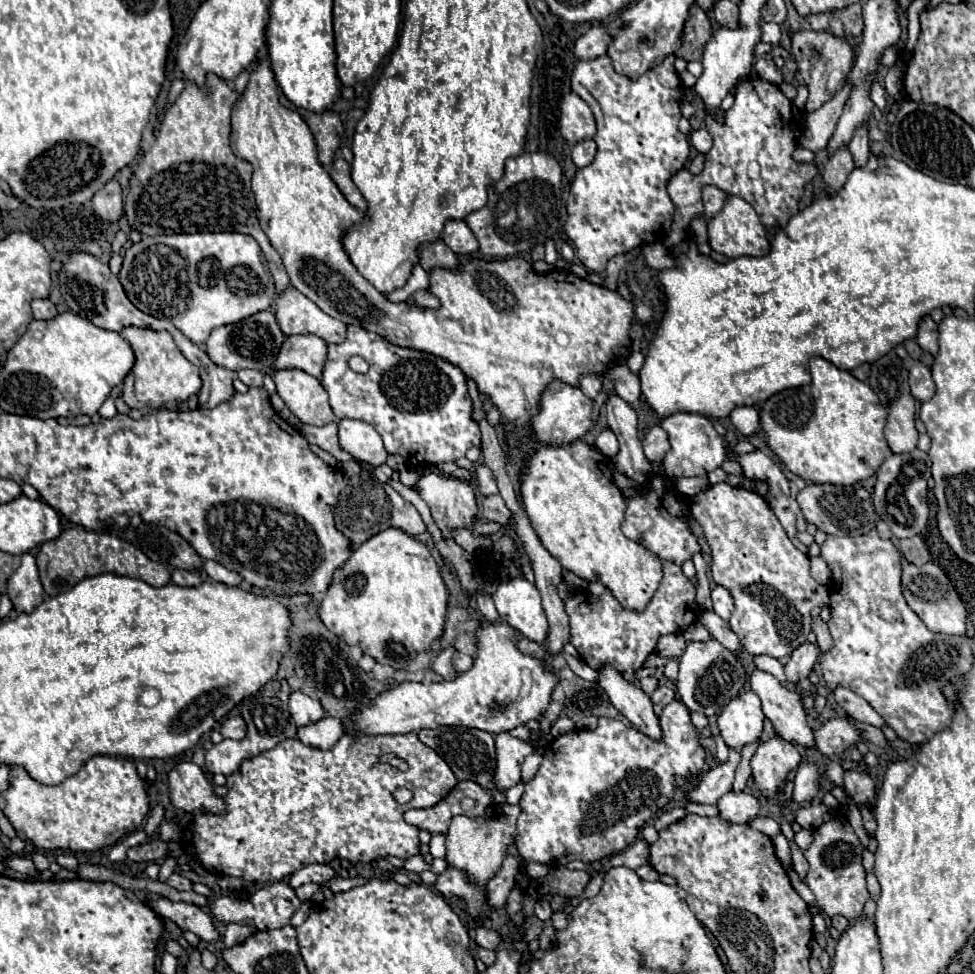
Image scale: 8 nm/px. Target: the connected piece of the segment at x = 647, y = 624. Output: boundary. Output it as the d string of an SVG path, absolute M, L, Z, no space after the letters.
M665 562L663 572L665 574L655 596L641 612L619 606L619 600L609 590L605 590L601 596L579 592L565 600L565 612L569 614L571 622L569 642L577 648L579 658L583 658L585 664L589 664L591 668L611 664L619 672L635 672L655 650L655 644L661 636L683 632L699 618L699 606L695 602L695 584L683 574L681 566Z

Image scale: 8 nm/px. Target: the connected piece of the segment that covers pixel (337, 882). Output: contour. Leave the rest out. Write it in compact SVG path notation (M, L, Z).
M341 877L333 878L329 881L329 885L327 886L329 889L334 893L337 894L339 892L346 892L347 890L351 889L353 886L359 886L361 884L365 884L368 879L364 879L361 877L354 877L349 879L343 879Z

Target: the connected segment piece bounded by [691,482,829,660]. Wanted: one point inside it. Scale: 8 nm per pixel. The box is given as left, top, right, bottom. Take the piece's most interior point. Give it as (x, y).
(769, 578)

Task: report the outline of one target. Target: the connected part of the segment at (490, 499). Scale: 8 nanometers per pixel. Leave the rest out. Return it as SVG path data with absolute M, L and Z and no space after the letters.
M499 494L495 496L487 496L481 504L481 512L487 520L493 520L493 522L499 522L499 524L509 524L511 522L511 512L509 508L505 506L503 498Z

